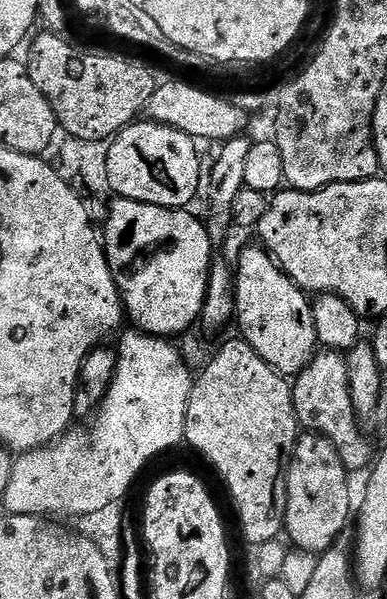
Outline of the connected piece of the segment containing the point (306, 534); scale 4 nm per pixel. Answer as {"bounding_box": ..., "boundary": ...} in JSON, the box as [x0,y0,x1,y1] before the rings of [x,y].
{"bounding_box":[285,432,352,555],"boundary":[[[303,432],[298,442],[294,445],[294,454],[290,456],[290,468],[286,471],[286,523],[285,536],[290,536],[290,541],[295,550],[305,553],[320,555],[335,541],[343,536],[346,524],[351,524],[352,509],[350,513],[350,481],[348,470],[340,459],[336,447],[332,447],[329,439],[321,433]]]}

